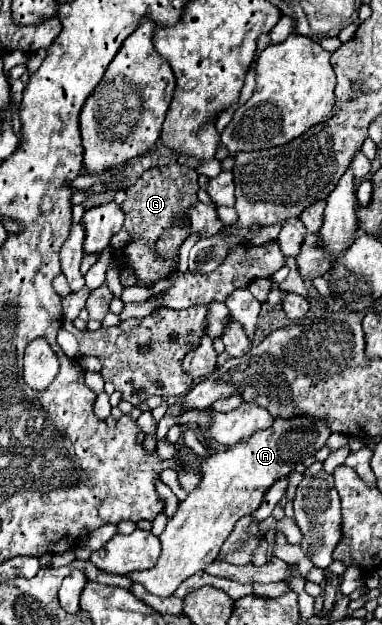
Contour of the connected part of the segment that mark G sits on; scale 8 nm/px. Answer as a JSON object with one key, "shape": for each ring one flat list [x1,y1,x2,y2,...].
{"shape":[[160,166,146,170,128,190,128,198,122,204,122,210,126,214,122,230,112,238,112,250,118,260,118,264,132,264,136,270,136,276,144,282,158,282,166,278,172,268,178,264,178,260,162,260,154,256,154,244,160,238,160,234,168,228,172,228,176,218,182,218,184,210,198,204,196,192,198,192,198,174,194,168,188,166]]}

